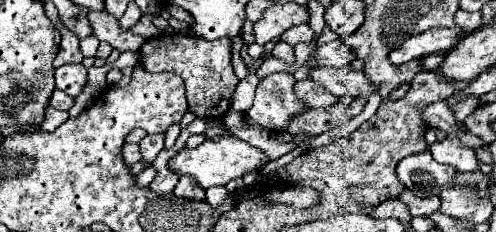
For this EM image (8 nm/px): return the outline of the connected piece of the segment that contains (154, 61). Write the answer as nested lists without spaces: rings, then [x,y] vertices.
[[[160,34],[148,40],[142,48],[142,66],[148,72],[172,72],[178,74],[186,84],[186,98],[190,112],[198,118],[222,118],[228,110],[232,92],[238,78],[230,62],[230,40],[200,40],[190,34]]]

